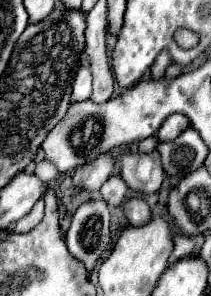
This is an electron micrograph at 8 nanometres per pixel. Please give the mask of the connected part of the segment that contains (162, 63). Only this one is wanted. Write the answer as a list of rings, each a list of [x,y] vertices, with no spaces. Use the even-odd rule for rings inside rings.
[[[162,55],[154,65],[152,65],[152,69],[150,69],[150,77],[154,77],[154,79],[160,79],[164,76],[166,67],[172,63],[170,61],[170,57],[168,55]],[[164,57],[164,59],[162,59]]]

